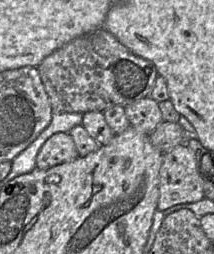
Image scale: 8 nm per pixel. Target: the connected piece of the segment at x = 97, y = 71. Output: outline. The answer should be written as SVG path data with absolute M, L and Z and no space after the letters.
M104 27L70 41L37 68L53 113L103 112L115 105L129 105L149 96L159 75L153 62L134 54Z

